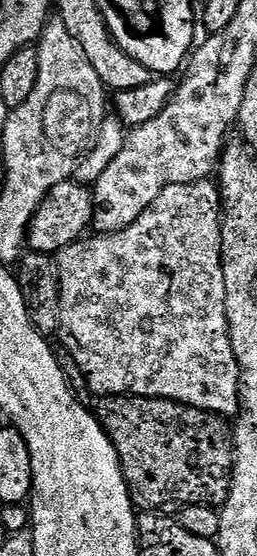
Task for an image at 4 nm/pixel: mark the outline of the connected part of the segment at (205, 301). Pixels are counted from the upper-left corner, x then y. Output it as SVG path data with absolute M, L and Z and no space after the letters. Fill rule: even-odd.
M214 180L194 181L184 185L170 185L129 227L116 233L88 235L82 241L65 247L57 255L59 274L63 280L63 295L69 308L65 313L65 329L71 332L77 348L83 352L83 373L98 395L109 397L160 397L166 401L180 401L206 413L217 413L224 419L231 419L239 411L241 400L241 371L237 355L231 342L231 323L227 317L227 291L223 270L223 219L224 199L220 186Z

